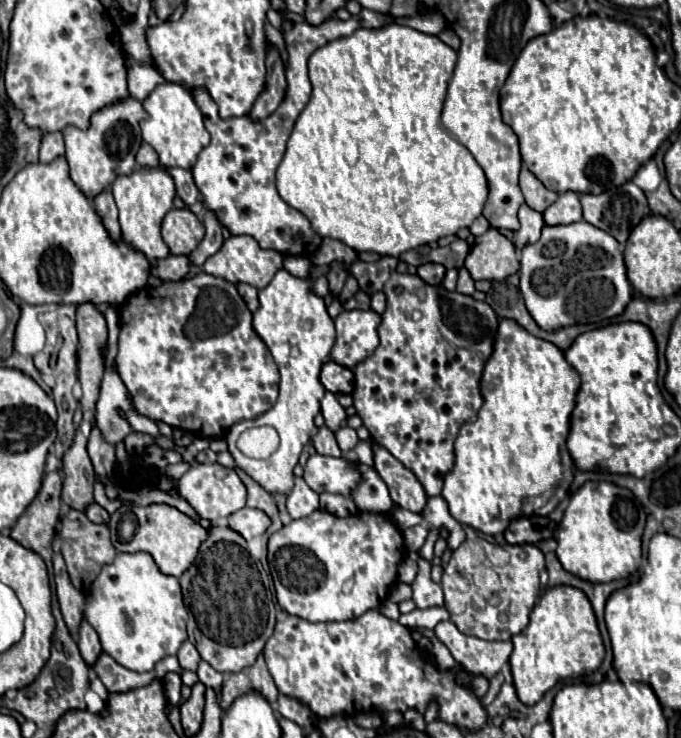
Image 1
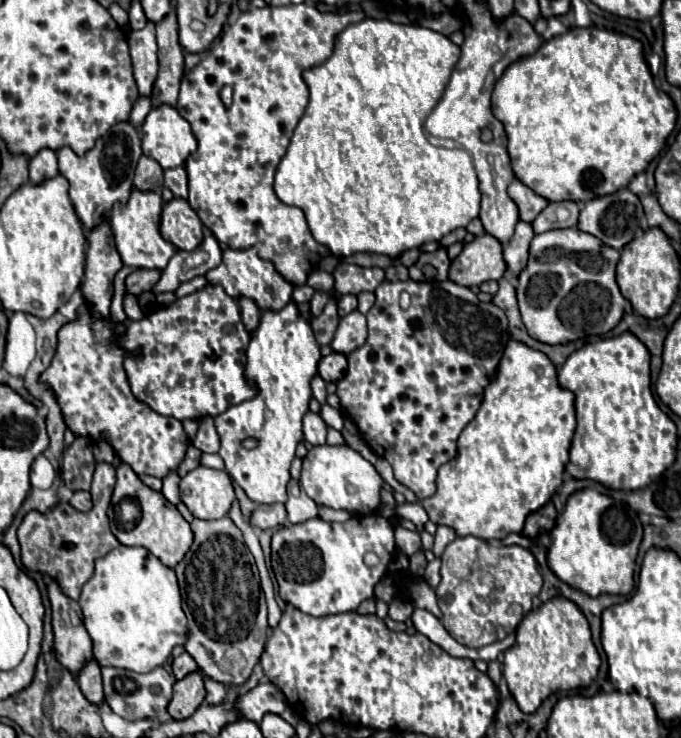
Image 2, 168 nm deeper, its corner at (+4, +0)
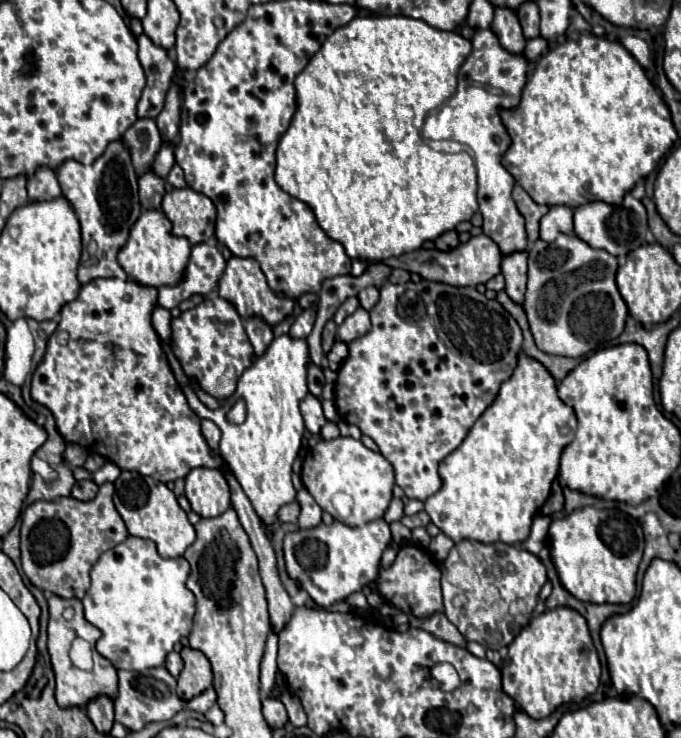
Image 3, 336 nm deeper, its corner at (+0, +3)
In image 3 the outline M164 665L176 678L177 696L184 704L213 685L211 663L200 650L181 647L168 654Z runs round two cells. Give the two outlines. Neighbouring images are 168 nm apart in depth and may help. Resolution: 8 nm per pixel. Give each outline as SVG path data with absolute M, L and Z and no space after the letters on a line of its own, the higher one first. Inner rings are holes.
M181 647L179 651L184 668L176 679L176 691L178 698L186 704L212 687L214 676L211 663L200 650Z
M179 649L172 651L172 653L168 654L168 658L166 658L165 668L169 670L171 676L179 677L180 672L184 668L183 659L181 659Z

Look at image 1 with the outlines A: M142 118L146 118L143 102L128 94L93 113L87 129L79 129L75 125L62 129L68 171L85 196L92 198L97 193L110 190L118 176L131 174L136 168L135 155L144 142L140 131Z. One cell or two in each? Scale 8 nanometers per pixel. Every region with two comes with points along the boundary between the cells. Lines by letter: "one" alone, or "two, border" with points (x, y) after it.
A: one

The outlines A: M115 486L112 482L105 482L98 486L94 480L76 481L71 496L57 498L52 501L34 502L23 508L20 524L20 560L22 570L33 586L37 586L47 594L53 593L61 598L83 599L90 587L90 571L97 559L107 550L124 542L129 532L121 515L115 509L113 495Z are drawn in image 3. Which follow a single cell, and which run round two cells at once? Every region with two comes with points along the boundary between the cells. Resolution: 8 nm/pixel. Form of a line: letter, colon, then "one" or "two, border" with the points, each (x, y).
A: two, border (99, 486), (94, 496), (86, 501), (71, 496)

